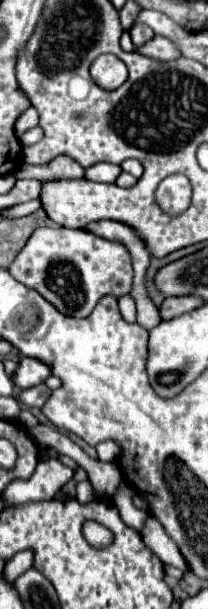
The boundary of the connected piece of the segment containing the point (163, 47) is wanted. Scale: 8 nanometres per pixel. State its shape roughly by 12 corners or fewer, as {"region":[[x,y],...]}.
{"region":[[155,35],[137,51],[147,57],[171,61],[181,57],[169,39]]}

